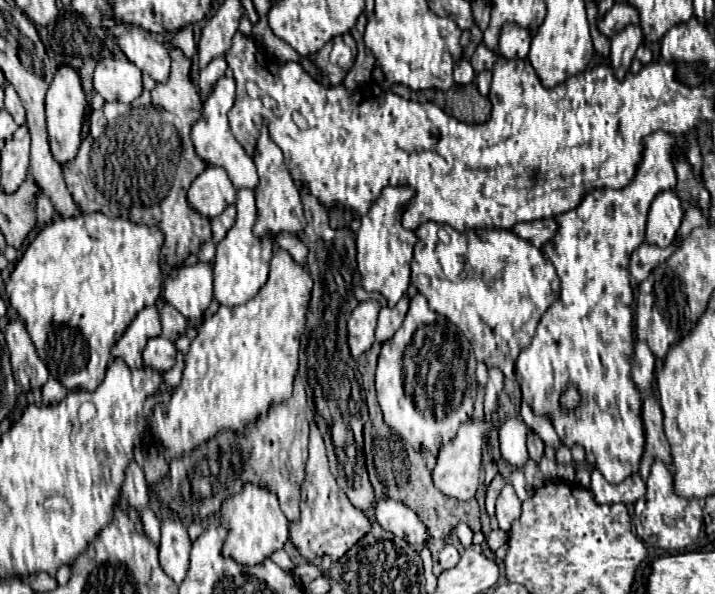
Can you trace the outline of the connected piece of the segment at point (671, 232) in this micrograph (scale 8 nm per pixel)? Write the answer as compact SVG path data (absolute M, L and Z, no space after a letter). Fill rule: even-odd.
M673 190L659 192L649 208L647 218L647 244L669 246L675 240L675 234L683 220L681 200Z

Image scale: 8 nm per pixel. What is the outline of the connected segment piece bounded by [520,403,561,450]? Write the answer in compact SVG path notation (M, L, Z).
M522 403L520 413L524 422L531 427L544 443L552 445L555 450L560 447L560 438L549 420L542 416L535 416L530 406L526 403Z

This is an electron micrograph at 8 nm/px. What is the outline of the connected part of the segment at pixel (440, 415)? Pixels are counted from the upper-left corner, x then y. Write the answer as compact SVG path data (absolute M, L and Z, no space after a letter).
M417 294L401 328L381 346L375 388L387 426L415 450L437 454L441 444L455 436L459 424L473 416L477 380L471 344L455 324L429 310L427 300Z

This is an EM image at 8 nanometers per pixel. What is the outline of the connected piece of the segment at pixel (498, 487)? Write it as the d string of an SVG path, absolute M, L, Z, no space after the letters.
M497 474L497 476L491 480L491 484L487 486L485 507L489 516L495 516L497 496L499 496L499 492L503 490L503 486L505 486L505 478L503 478L501 474Z

